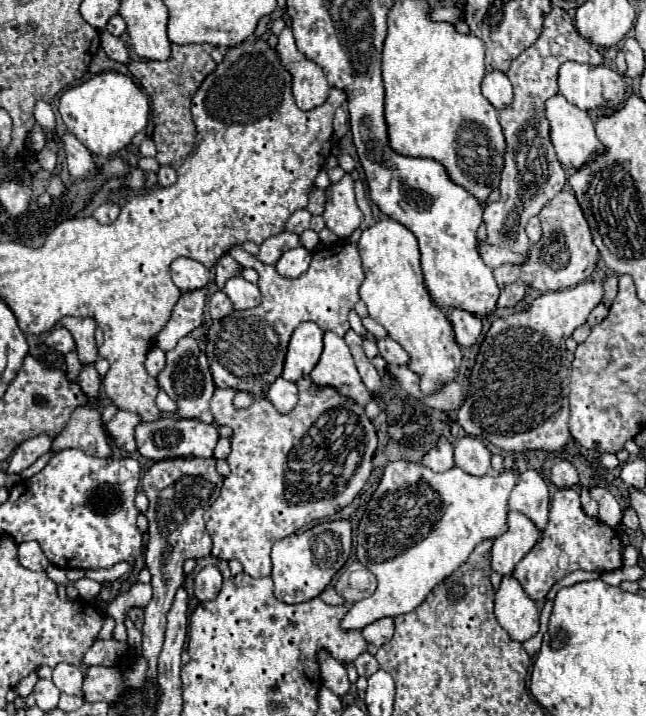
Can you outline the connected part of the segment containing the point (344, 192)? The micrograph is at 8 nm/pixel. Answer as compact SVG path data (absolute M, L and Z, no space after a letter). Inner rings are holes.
M345 174L337 184L331 184L325 192L327 192L327 202L325 202L323 220L327 228L339 238L349 238L363 220L363 212L355 202L351 174Z

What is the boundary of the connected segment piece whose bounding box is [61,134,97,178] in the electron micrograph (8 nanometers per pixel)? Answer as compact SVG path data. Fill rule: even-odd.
M65 134L61 140L63 140L65 154L67 154L67 166L69 166L71 176L81 178L97 168L93 154L73 134Z

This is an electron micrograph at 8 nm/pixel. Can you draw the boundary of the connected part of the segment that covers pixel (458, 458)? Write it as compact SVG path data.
M465 436L455 446L455 464L473 476L485 476L491 466L491 452L481 438Z

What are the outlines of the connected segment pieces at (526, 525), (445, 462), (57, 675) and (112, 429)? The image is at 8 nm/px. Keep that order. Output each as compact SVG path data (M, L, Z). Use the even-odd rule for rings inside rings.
M509 512L509 530L495 538L493 548L491 548L491 568L507 576L513 572L515 564L537 544L541 532L535 530L535 524L519 514L519 512Z
M439 436L437 446L423 456L421 464L435 470L435 472L445 472L445 470L453 468L455 464L453 464L453 446L451 446L451 442L445 436Z
M57 664L53 668L53 684L65 692L65 694L75 694L75 696L81 696L83 690L83 672L77 668L77 666L71 666L71 664Z
M119 410L119 412L115 414L115 418L105 424L105 432L109 434L111 442L113 442L117 448L127 450L127 452L135 452L137 446L135 446L134 430L140 422L141 419L137 414Z

